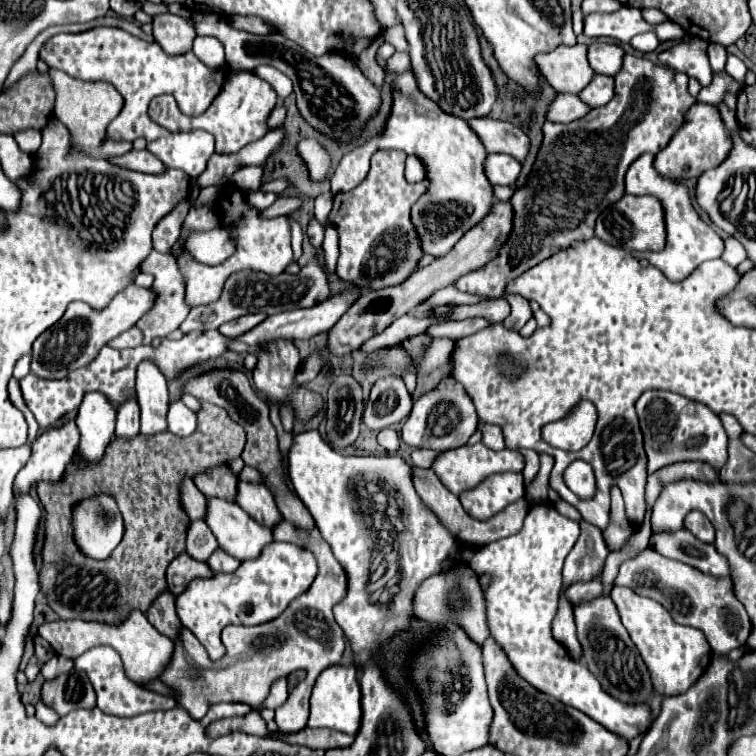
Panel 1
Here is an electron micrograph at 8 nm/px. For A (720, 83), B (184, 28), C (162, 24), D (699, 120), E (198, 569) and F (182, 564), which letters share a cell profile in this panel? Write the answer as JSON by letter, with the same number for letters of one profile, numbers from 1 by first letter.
{"A":1,"B":2,"C":2,"D":3,"E":4,"F":4}

